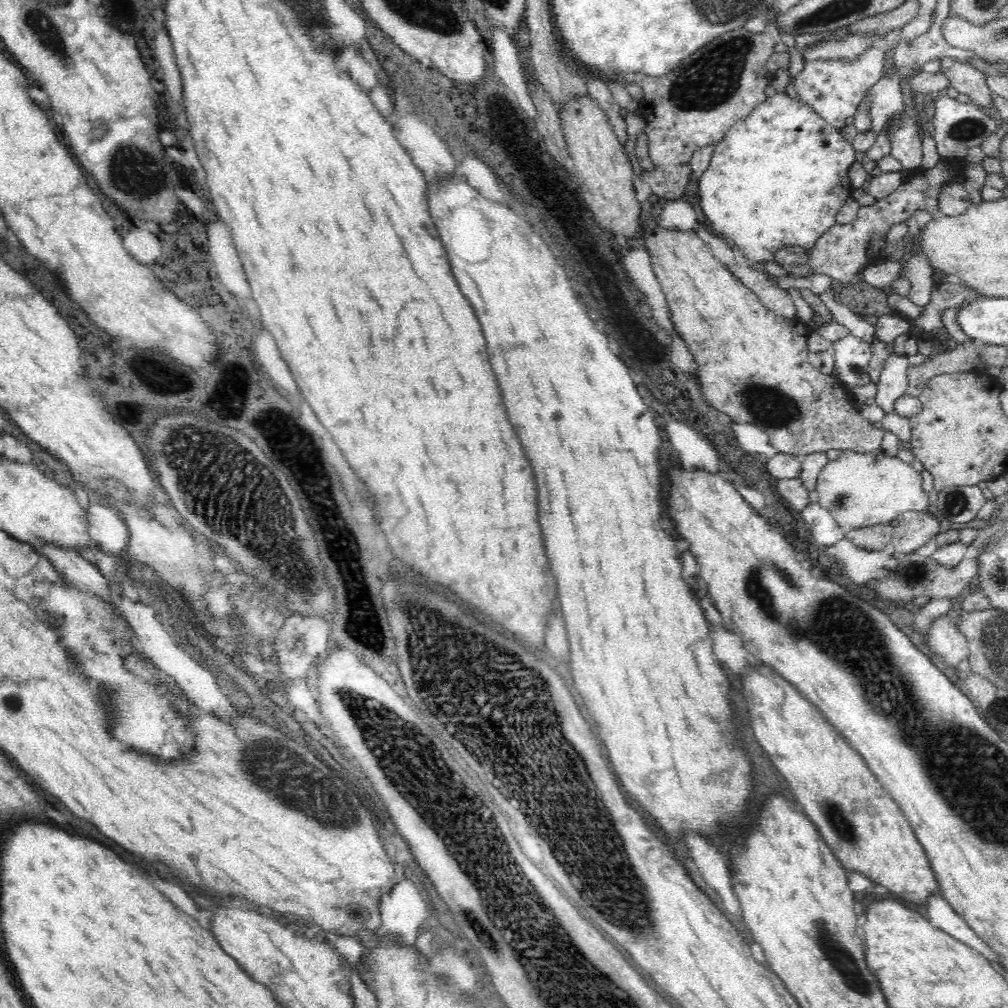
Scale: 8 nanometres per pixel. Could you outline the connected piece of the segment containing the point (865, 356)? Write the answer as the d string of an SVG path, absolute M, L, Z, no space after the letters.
M846 336L836 340L831 350L834 351L834 362L837 377L847 388L872 384L868 375L871 359L871 344L856 336Z

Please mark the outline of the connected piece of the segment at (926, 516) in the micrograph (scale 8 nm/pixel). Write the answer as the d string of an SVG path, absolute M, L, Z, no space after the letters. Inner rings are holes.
M906 511L894 519L894 536L891 546L896 553L907 555L920 549L922 545L932 545L935 536L940 533L940 521L929 511Z

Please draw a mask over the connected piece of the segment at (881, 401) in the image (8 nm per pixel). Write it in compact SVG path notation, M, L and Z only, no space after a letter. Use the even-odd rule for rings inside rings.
M898 354L889 356L877 382L876 405L886 415L894 413L896 400L907 394L909 384L906 372L910 366L908 357Z

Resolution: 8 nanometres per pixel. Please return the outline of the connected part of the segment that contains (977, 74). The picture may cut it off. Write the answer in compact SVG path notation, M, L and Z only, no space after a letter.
M942 57L939 61L939 72L943 72L946 78L949 78L949 83L952 88L955 88L960 94L967 94L972 100L972 104L977 107L988 108L992 105L991 96L993 92L986 84L985 74L980 70L972 67L969 62L954 60L950 57Z

